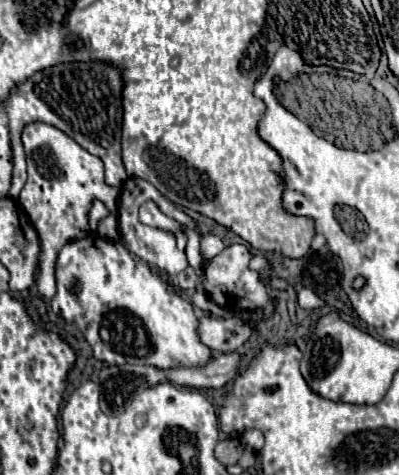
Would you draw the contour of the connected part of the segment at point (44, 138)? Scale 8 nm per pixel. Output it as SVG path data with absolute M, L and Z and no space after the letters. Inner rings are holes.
M29 123L23 127L21 135L25 155L27 155L27 173L29 179L19 195L19 205L27 213L31 225L37 229L41 253L39 253L39 277L37 289L45 299L55 295L55 259L67 241L89 235L87 211L93 199L105 201L109 211L117 213L119 189L109 187L103 181L103 163L99 157L85 151L69 135L47 123Z

